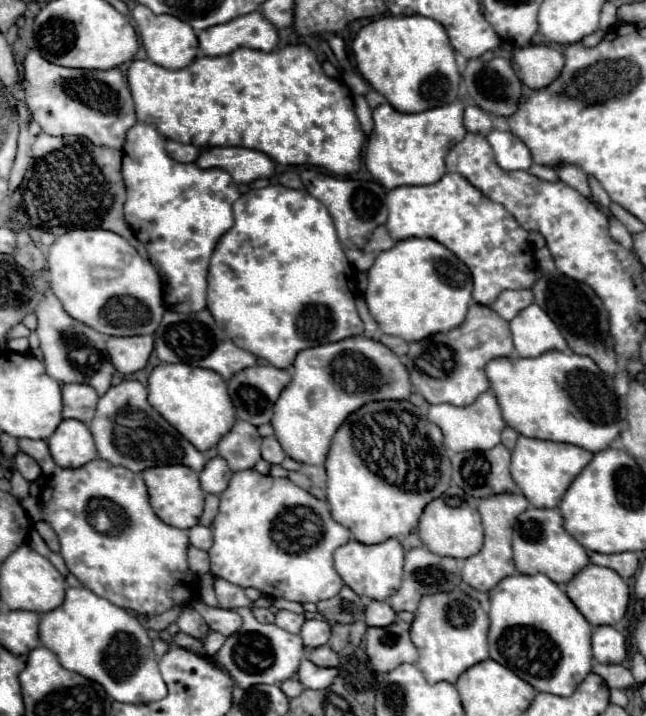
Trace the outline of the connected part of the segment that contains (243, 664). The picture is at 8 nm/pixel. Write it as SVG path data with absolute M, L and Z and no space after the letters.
M249 607L237 611L243 617L243 625L237 633L227 637L225 645L215 655L215 663L229 669L231 677L241 689L249 689L251 685L259 683L283 683L285 679L291 679L299 669L299 661L305 657L301 637L273 623L259 623Z

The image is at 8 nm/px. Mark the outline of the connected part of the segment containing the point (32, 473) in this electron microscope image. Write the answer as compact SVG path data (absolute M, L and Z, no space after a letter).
M17 453L15 455L15 469L27 479L27 481L35 481L41 475L41 469L37 465L37 461L33 457L27 457L25 453Z

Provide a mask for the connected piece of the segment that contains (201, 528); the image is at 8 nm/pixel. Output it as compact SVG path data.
M195 525L189 529L189 543L197 549L203 549L207 551L211 547L211 541L213 541L213 533L209 527L205 525Z

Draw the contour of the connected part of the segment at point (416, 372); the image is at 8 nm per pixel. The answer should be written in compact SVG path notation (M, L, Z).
M475 303L469 307L463 325L459 325L457 329L435 333L423 341L409 343L409 351L401 357L401 363L407 367L411 385L425 397L427 403L451 403L457 407L467 407L479 393L489 389L489 381L483 373L487 361L511 355L513 341L509 323L503 321L487 305Z

